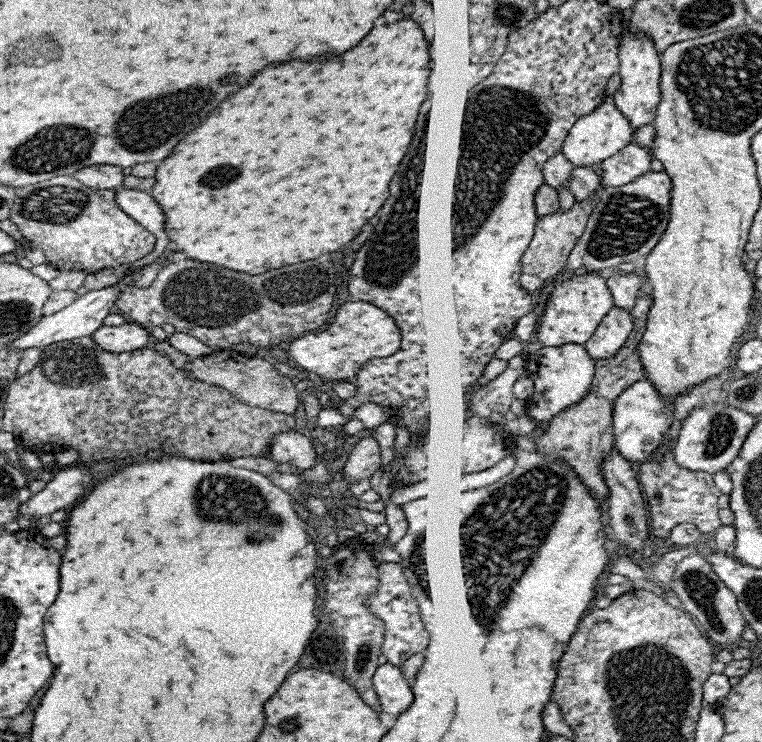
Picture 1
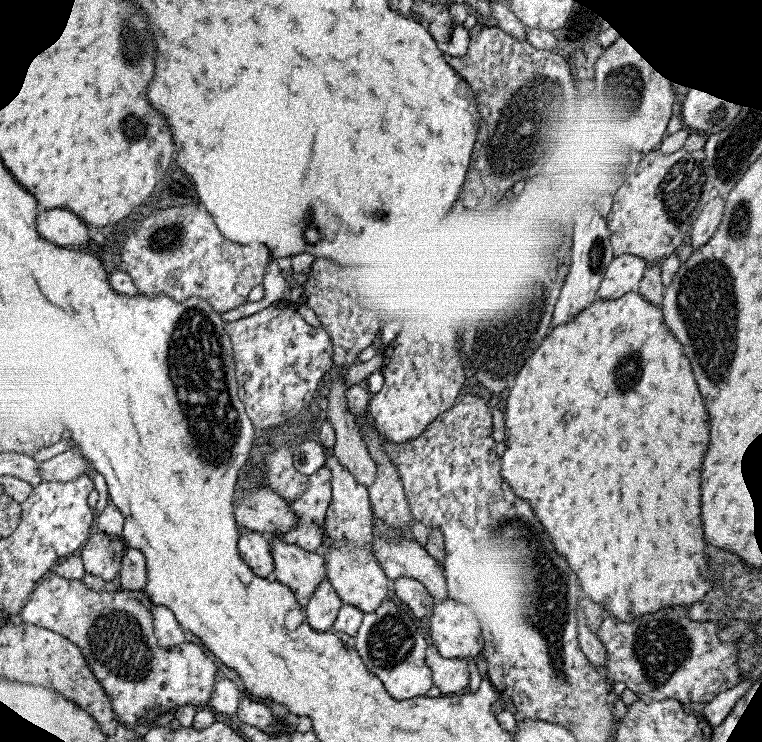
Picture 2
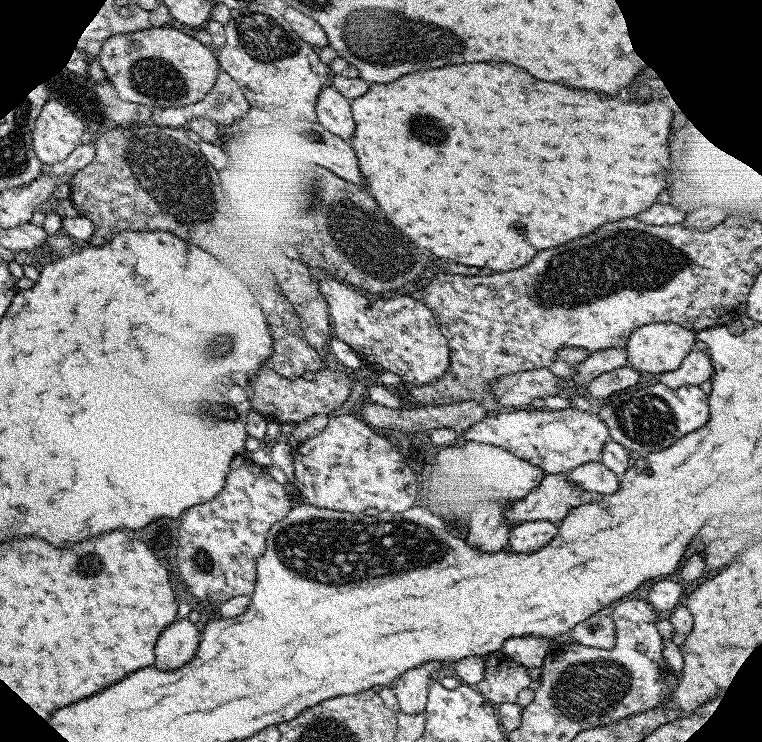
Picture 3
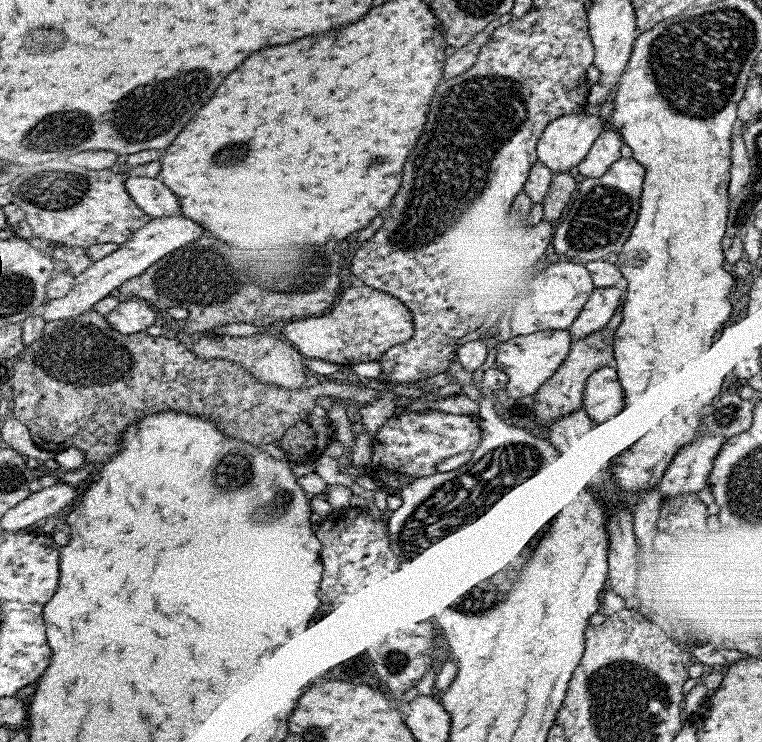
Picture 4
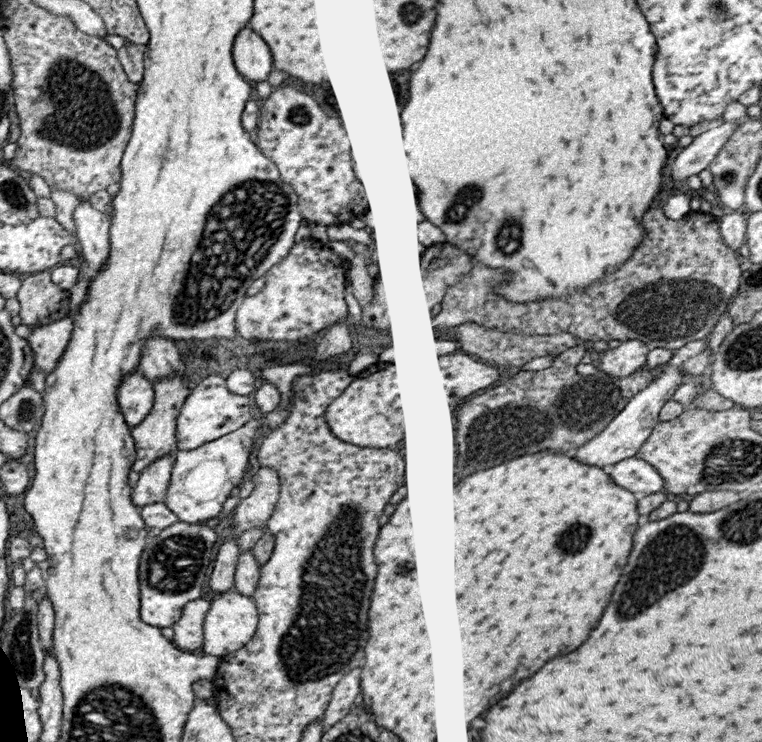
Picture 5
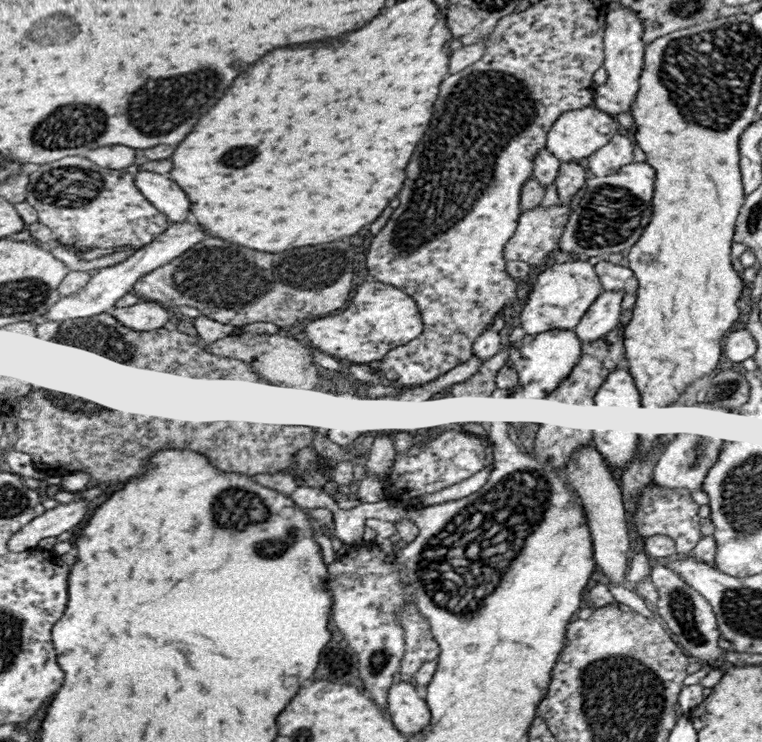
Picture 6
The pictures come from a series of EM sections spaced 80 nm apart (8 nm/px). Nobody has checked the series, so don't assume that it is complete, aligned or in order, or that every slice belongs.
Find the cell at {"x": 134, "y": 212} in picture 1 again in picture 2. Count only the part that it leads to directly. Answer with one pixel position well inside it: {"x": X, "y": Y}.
{"x": 624, "y": 272}

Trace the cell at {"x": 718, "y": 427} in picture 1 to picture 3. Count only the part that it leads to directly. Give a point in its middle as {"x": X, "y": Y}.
{"x": 529, "y": 652}

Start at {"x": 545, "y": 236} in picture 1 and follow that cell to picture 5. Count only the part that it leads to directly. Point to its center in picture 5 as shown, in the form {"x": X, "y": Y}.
{"x": 254, "y": 511}

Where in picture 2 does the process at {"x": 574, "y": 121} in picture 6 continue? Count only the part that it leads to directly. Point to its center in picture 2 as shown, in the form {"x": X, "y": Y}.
{"x": 454, "y": 627}

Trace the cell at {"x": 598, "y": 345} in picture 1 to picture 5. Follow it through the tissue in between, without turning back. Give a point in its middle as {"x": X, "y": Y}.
{"x": 152, "y": 486}

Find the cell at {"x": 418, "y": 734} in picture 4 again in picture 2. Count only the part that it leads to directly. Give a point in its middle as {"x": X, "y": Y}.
{"x": 64, "y": 227}

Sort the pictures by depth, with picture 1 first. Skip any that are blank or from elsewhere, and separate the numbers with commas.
1, 6, 4, 5, 3, 2

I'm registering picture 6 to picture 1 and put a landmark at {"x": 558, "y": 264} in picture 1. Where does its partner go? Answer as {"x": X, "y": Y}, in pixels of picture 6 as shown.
{"x": 547, "y": 251}

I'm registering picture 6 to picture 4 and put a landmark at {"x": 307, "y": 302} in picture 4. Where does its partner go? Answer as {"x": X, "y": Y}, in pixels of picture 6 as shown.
{"x": 320, "y": 299}

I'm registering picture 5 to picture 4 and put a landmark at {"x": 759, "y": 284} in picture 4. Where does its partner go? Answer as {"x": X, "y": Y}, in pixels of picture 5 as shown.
{"x": 2, "y": 535}

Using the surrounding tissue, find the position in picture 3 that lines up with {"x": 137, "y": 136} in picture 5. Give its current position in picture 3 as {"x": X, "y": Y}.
{"x": 317, "y": 697}

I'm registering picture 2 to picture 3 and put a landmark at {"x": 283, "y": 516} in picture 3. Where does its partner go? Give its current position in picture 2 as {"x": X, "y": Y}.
{"x": 219, "y": 305}

